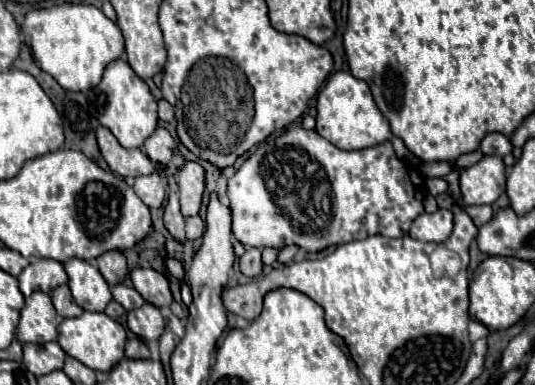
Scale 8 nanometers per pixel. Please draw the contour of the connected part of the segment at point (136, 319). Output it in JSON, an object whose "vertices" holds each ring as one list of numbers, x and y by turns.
{"vertices":[[144,304,142,308,128,312,128,328,138,338,150,342,150,340,158,340,162,336,166,322,156,306]]}

